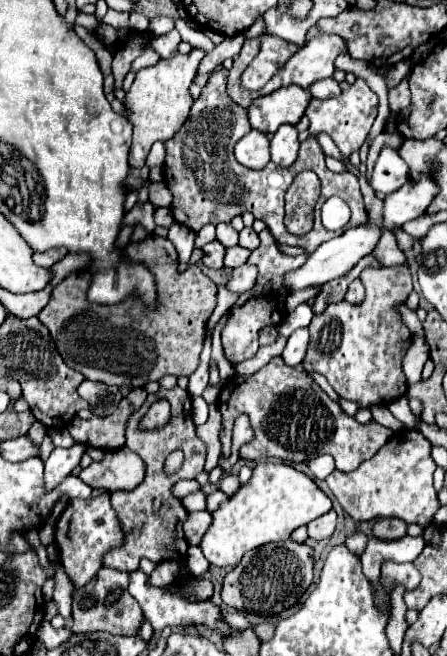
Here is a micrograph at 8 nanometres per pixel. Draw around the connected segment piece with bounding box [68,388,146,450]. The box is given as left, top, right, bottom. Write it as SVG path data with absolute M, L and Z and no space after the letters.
M138 388L128 398L122 398L122 402L118 404L118 410L114 410L114 414L104 416L104 418L92 416L90 420L74 418L72 426L68 430L82 444L88 442L90 446L100 448L100 450L118 450L126 442L124 426L126 426L128 414L132 414L144 400L146 400L146 390Z

